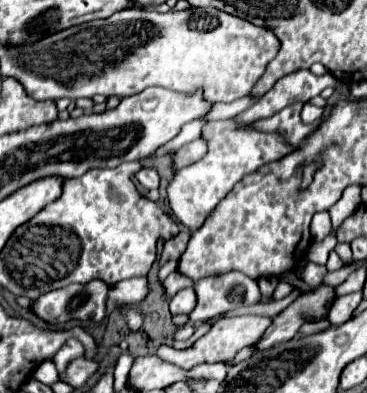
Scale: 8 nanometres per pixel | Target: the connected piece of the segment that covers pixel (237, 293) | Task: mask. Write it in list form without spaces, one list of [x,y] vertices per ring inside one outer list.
[[[236,270],[198,280],[194,284],[194,290],[198,304],[190,314],[192,322],[204,322],[226,310],[256,304],[262,298],[256,280]]]

